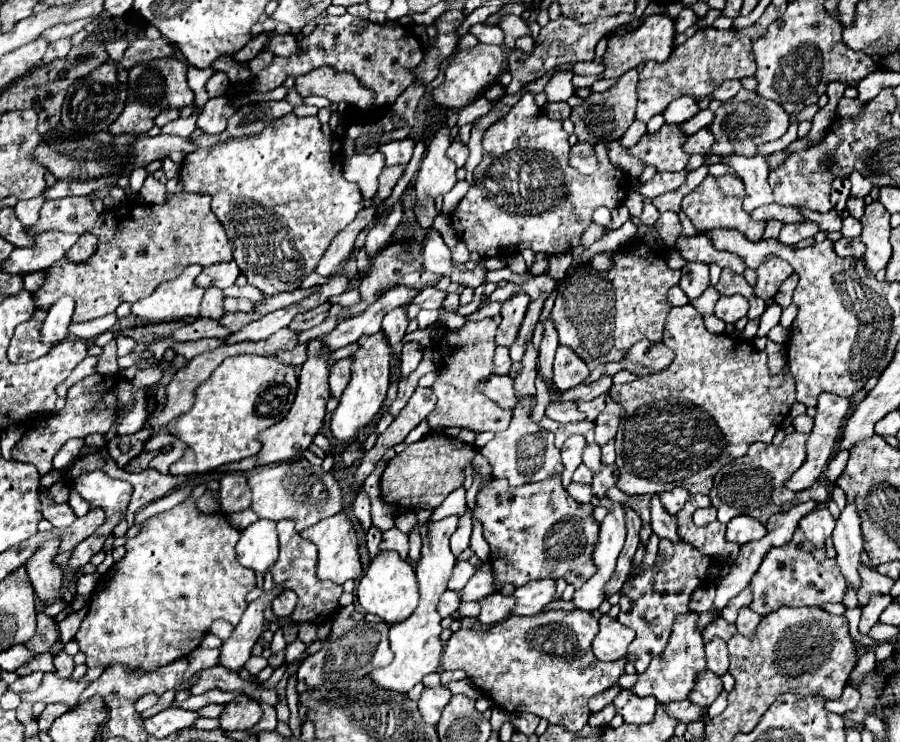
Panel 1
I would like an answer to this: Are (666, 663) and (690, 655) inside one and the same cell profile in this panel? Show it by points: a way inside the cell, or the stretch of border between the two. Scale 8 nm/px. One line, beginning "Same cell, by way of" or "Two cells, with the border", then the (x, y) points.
Same cell, by way of (679, 663)

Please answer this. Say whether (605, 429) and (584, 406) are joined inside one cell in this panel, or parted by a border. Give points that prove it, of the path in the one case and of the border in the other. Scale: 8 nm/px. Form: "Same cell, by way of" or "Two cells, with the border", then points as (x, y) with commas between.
Two cells, with the border (594, 422), (596, 420), (596, 417), (598, 417), (598, 415), (605, 409), (605, 400), (608, 395)

